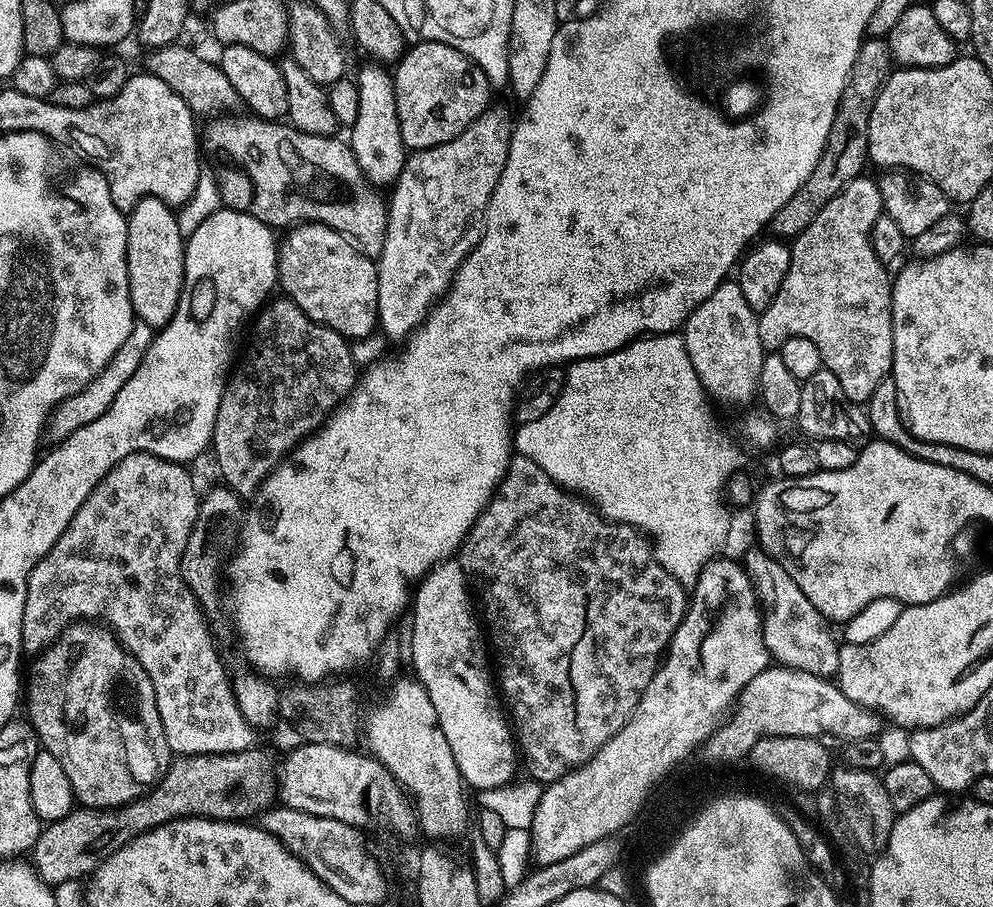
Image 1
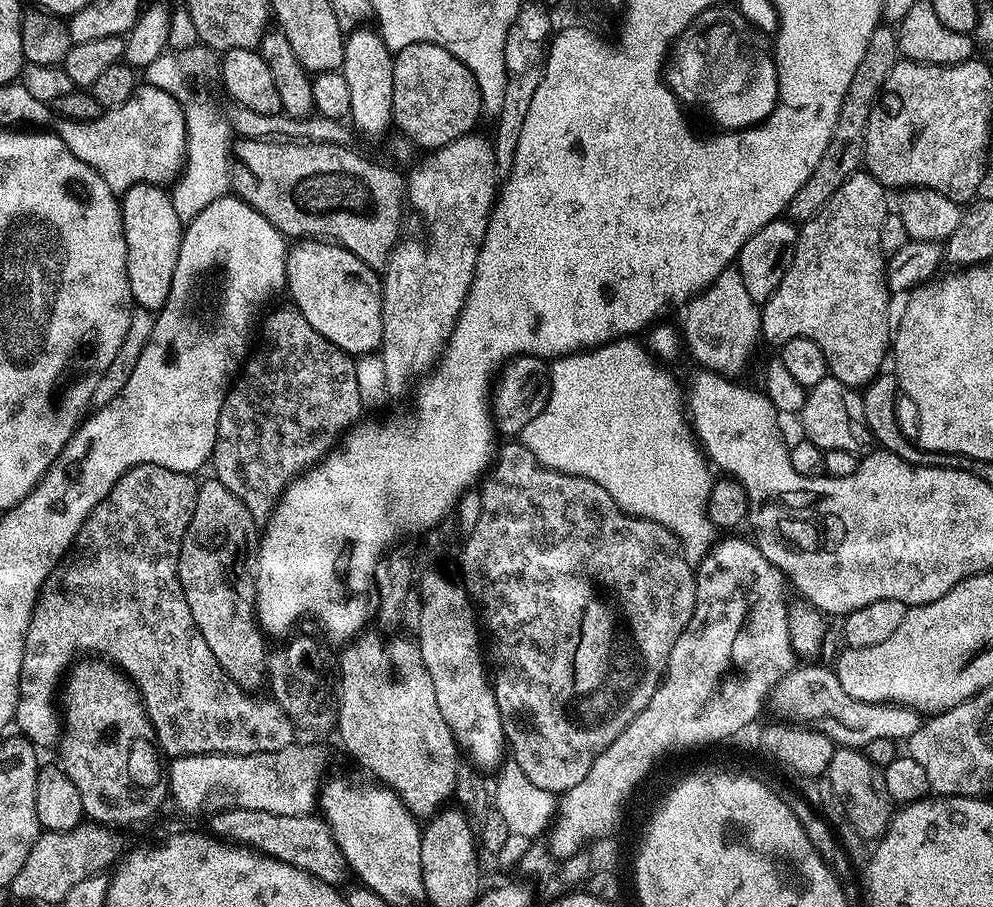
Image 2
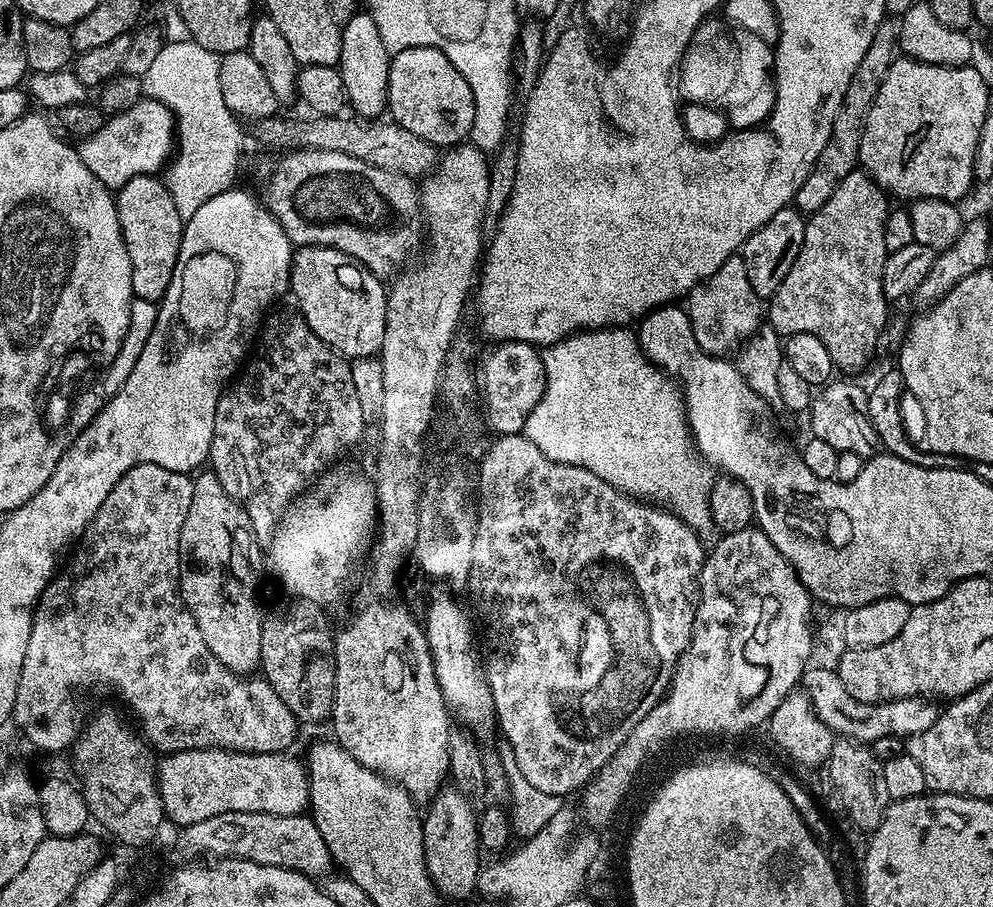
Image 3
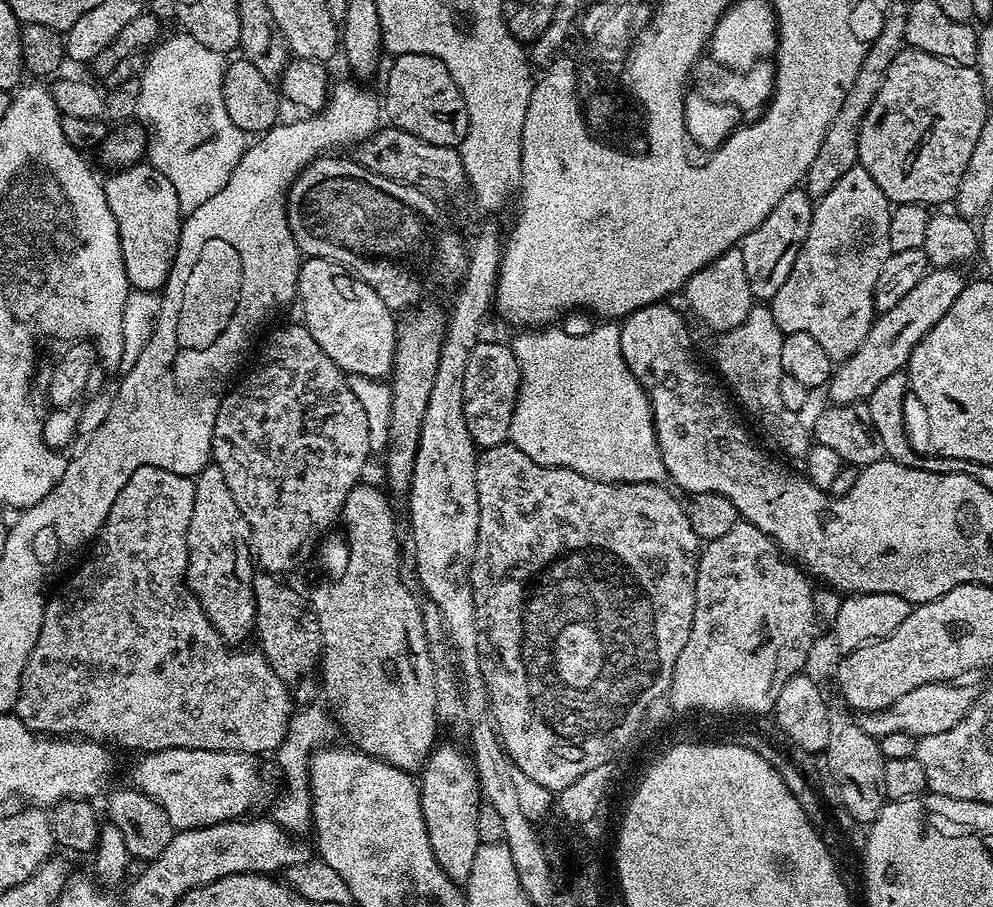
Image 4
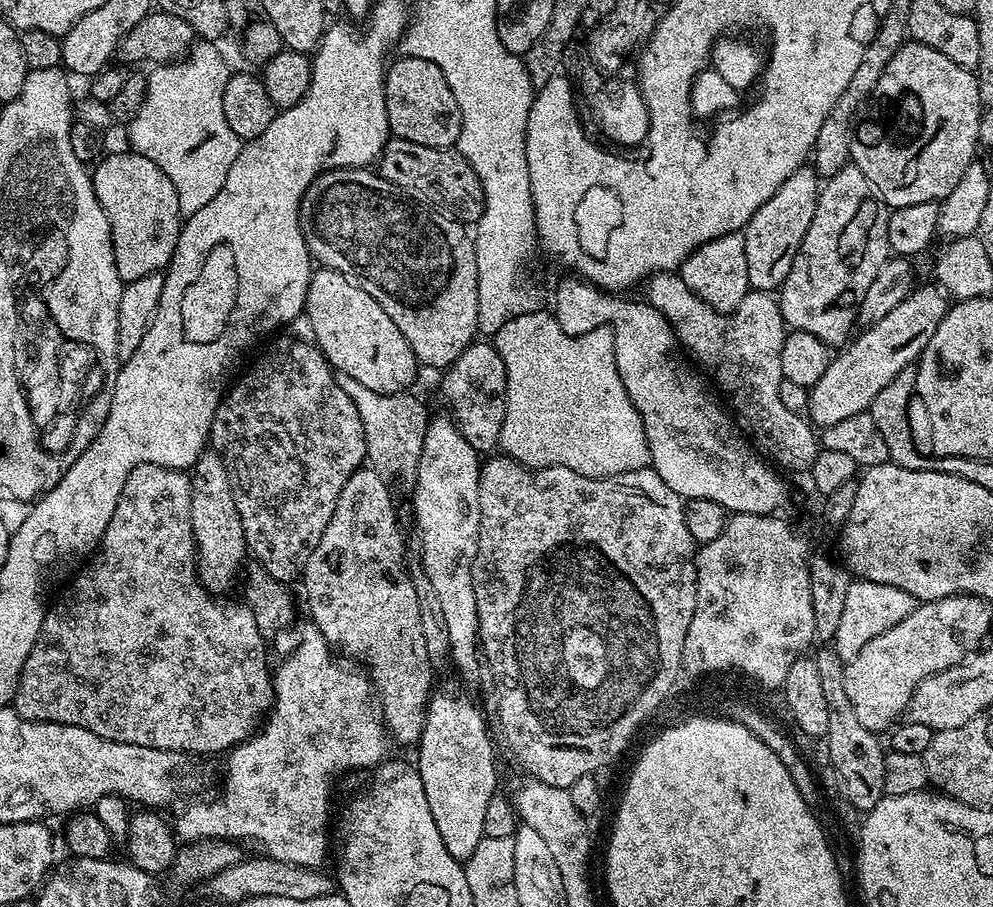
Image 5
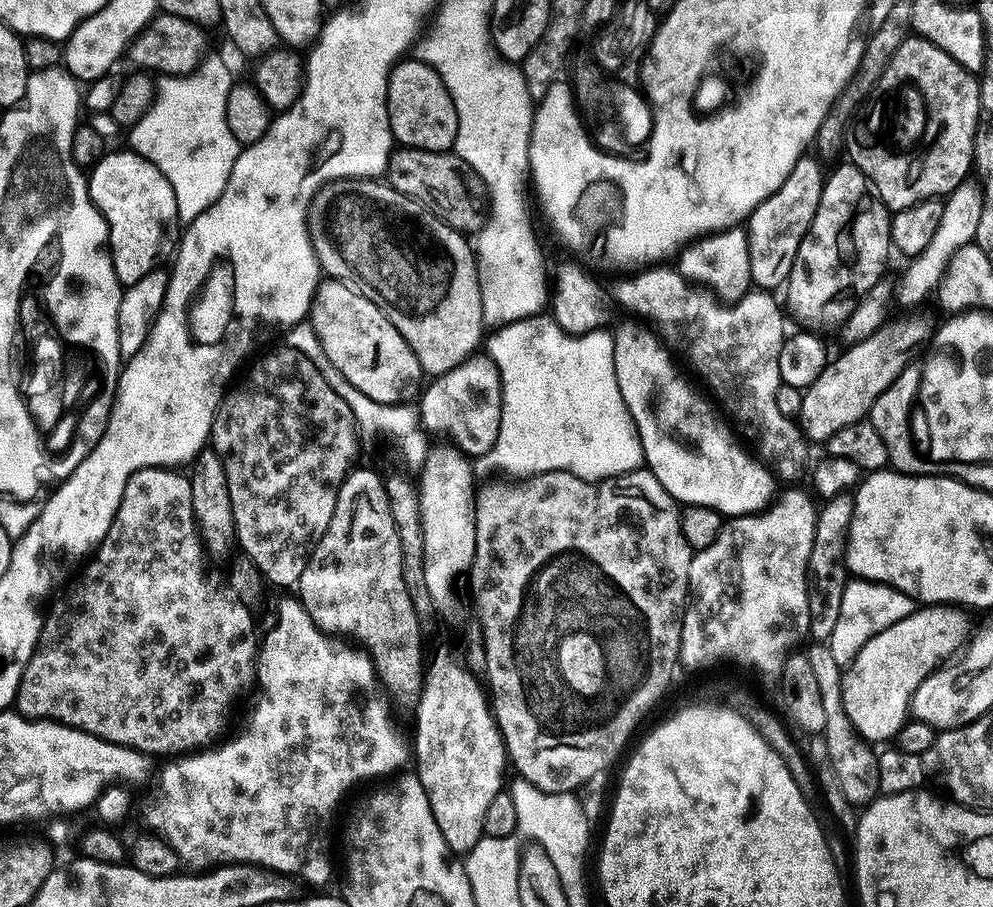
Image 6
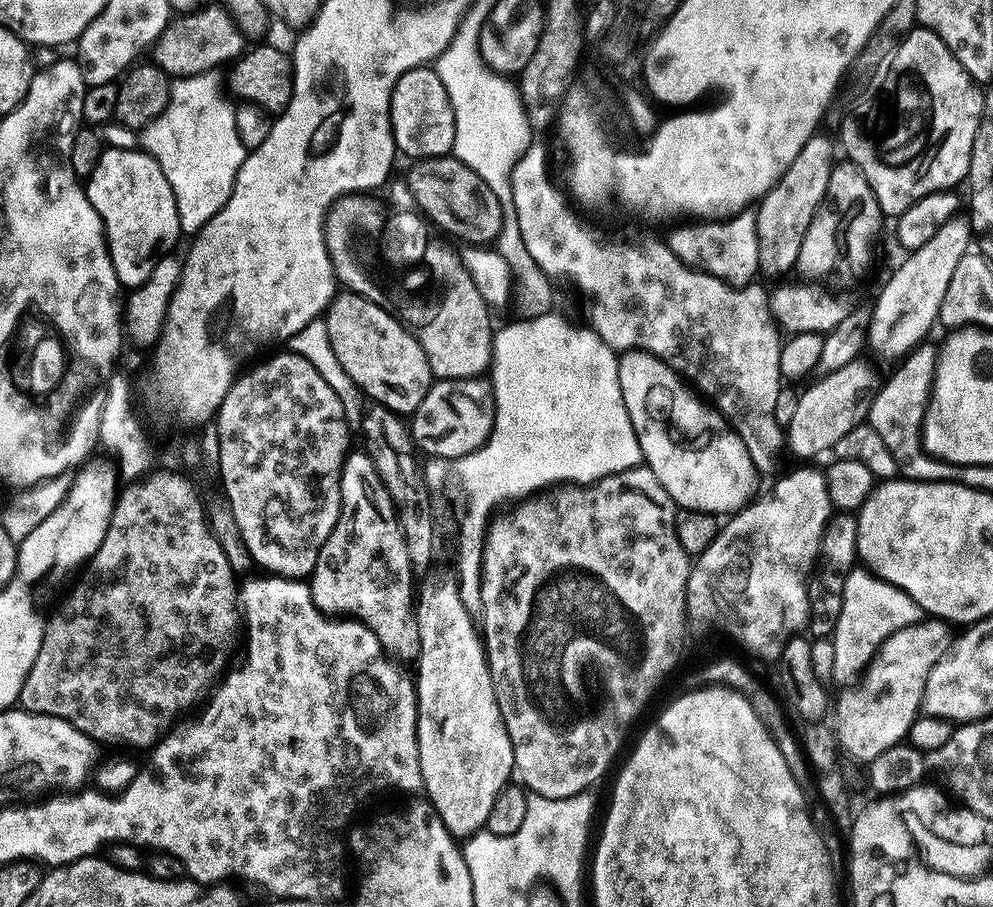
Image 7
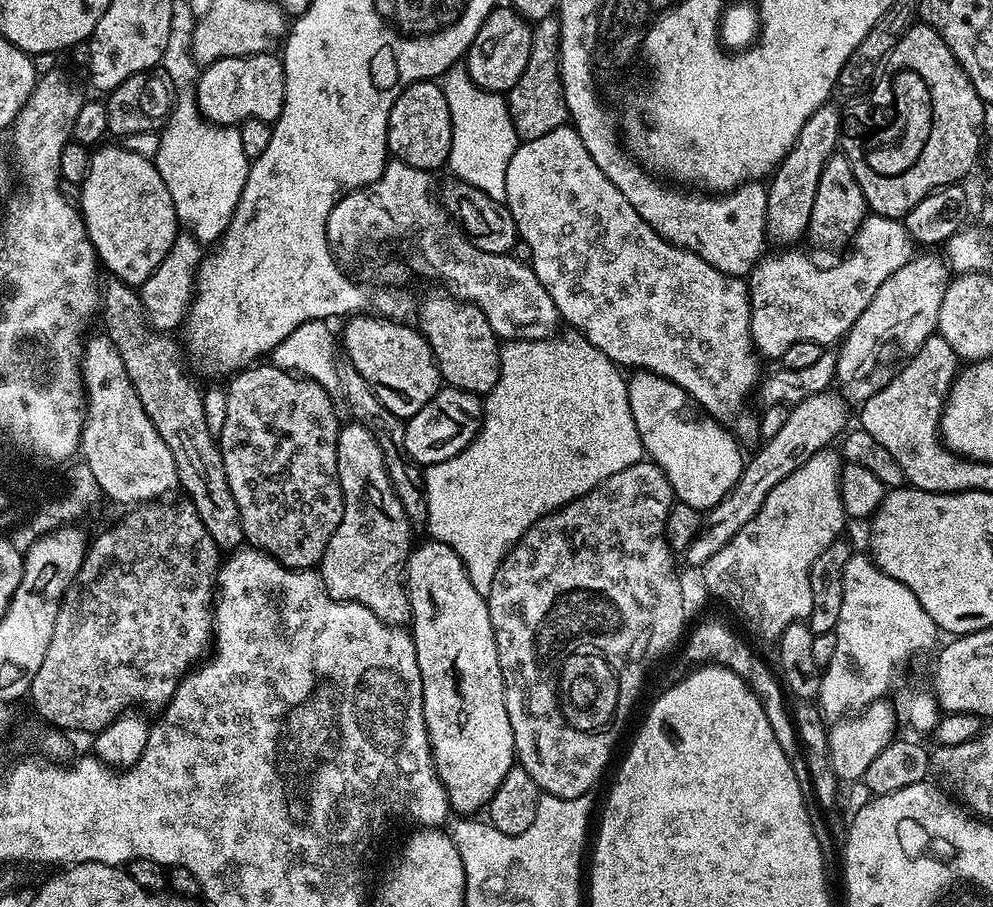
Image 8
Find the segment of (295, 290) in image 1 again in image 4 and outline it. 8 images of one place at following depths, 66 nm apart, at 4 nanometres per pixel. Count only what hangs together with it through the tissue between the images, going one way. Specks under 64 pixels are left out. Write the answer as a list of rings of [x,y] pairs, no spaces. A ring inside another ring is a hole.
[[[309,256],[301,263],[296,295],[304,311],[304,327],[314,334],[314,342],[326,350],[345,374],[369,376],[377,381],[391,377],[398,320],[374,288],[343,264],[335,264],[321,256]]]

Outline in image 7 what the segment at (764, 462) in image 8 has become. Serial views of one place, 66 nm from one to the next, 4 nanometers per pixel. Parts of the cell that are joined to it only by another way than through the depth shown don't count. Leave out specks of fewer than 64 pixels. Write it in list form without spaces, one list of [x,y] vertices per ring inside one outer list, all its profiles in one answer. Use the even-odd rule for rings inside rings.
[[[863,359],[851,360],[842,370],[834,370],[834,374],[826,374],[816,378],[805,392],[798,395],[798,407],[794,409],[794,418],[786,426],[786,448],[796,456],[820,456],[823,452],[831,453],[835,449],[838,438],[842,438],[854,426],[865,423],[868,418],[868,407],[872,405],[873,389],[877,387],[878,379],[871,368],[863,364]]]

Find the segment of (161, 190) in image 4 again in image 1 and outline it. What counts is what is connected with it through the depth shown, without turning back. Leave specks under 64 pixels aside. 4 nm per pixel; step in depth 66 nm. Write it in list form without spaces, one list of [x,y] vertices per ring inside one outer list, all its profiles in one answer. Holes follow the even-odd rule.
[[[143,196],[134,205],[128,217],[128,281],[130,298],[136,320],[146,322],[159,330],[170,322],[174,310],[180,301],[180,291],[184,289],[184,246],[185,236],[178,230],[176,212],[156,196]]]

